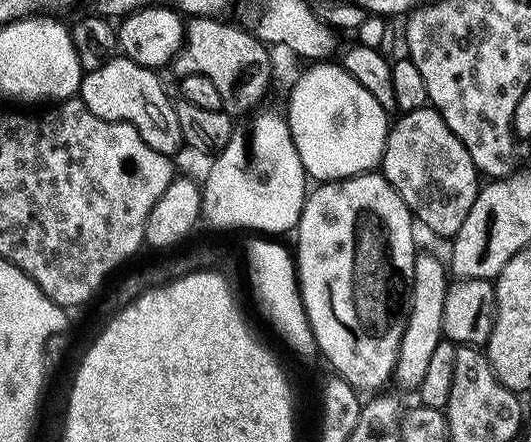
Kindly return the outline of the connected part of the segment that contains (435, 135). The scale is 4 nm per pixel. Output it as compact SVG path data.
M430 107L409 110L394 118L387 130L381 172L393 191L401 195L412 218L446 239L453 239L461 231L461 223L465 223L465 215L469 215L469 207L473 207L481 188L481 174L469 159L469 151L449 131L449 123Z

